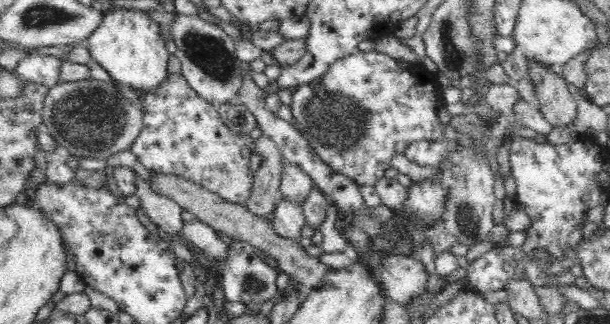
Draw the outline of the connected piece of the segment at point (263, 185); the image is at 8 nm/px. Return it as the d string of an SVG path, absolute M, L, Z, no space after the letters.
M264 134L255 140L254 150L263 160L254 173L252 193L245 205L254 215L265 218L283 198L280 185L284 158L276 142Z

